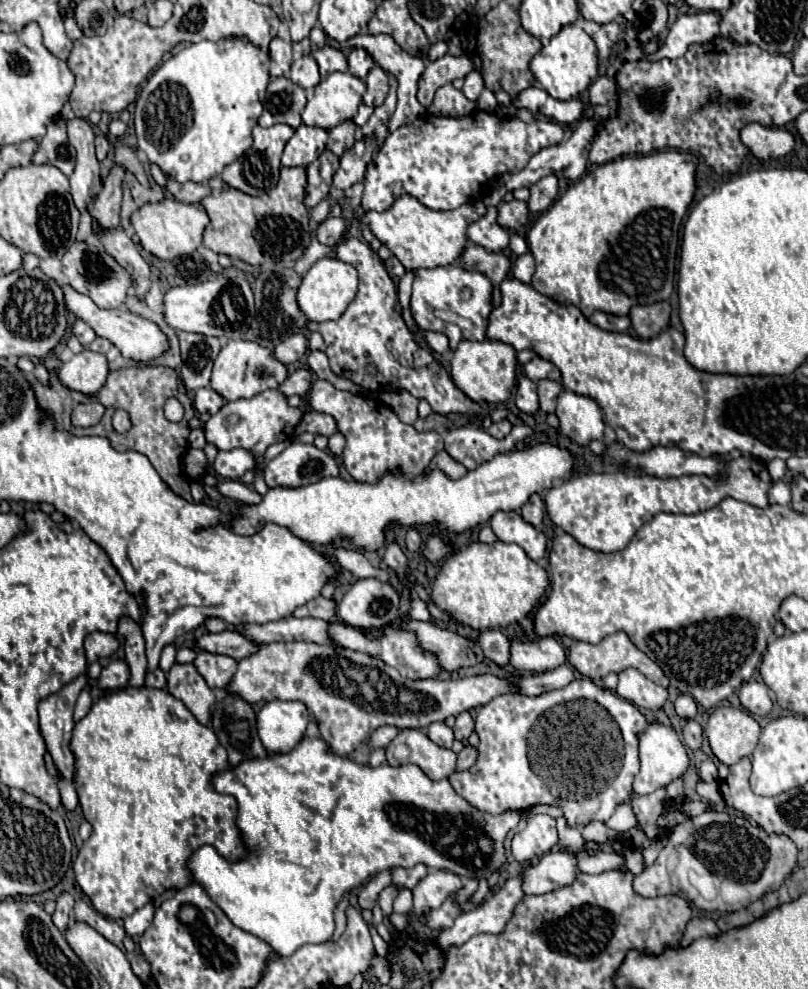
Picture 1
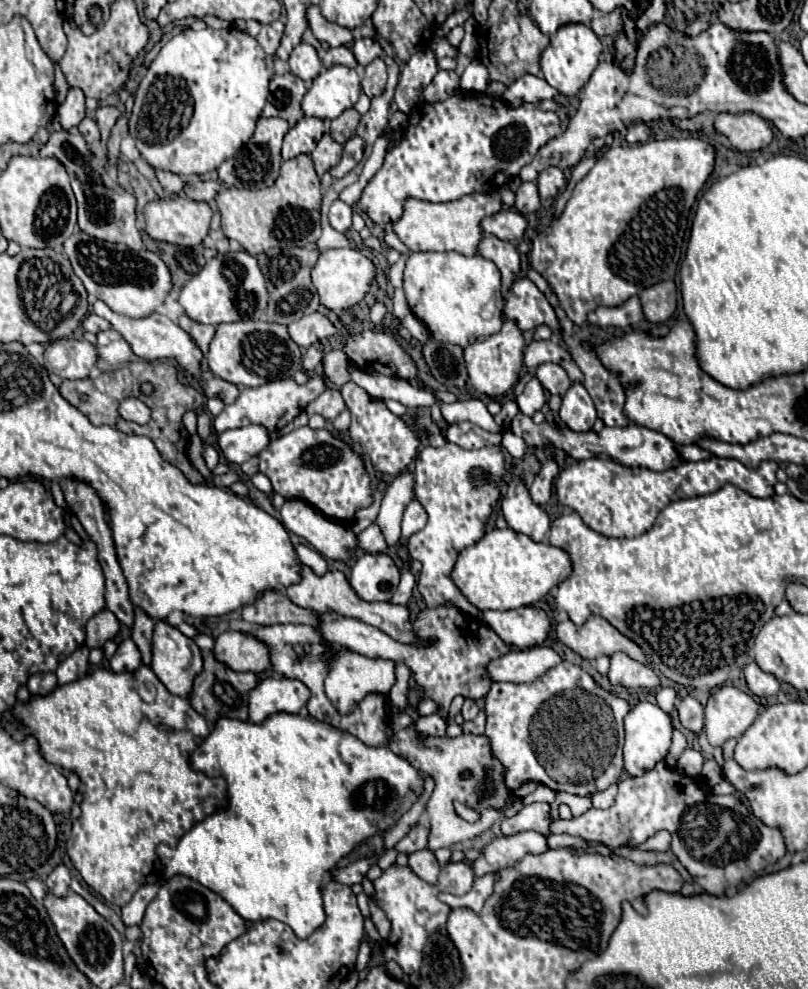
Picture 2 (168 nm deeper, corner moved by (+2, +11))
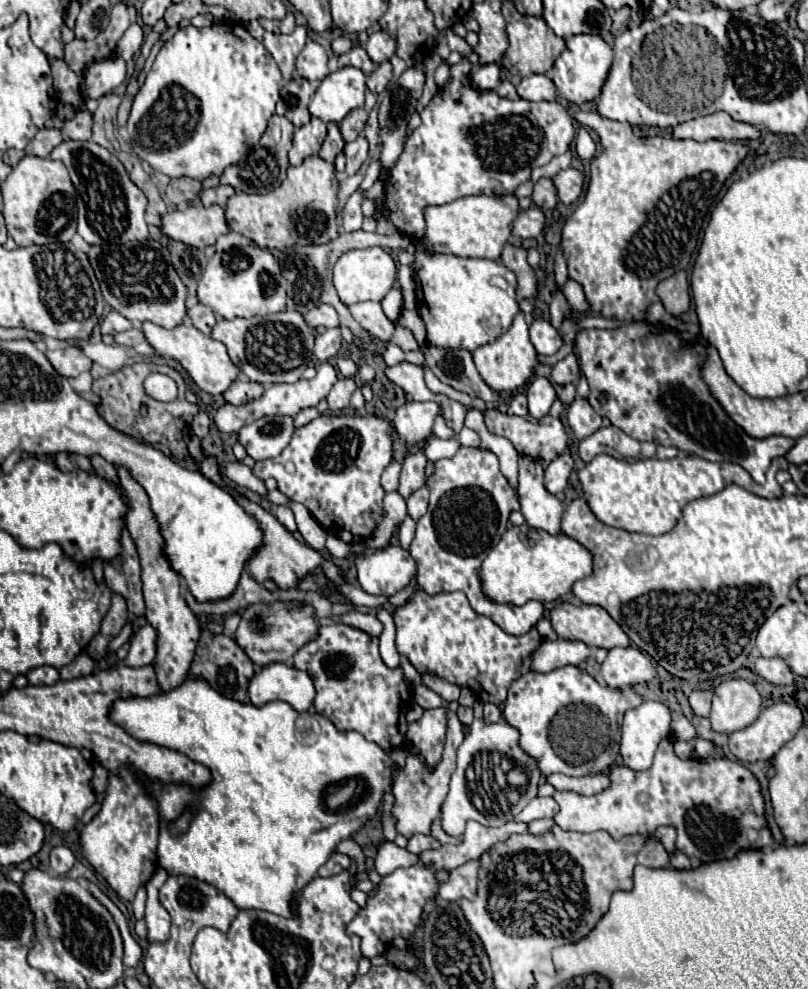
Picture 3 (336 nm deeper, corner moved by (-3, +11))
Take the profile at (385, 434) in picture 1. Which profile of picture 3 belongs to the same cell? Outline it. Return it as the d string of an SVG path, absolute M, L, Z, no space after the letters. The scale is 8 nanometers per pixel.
M433 438L428 442L425 455L429 461L436 462L442 458L453 457L459 448L460 443L456 438L448 440Z

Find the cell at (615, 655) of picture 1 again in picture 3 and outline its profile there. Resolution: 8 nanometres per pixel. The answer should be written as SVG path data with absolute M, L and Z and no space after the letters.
M559 604L551 612L551 624L559 638L577 640L597 648L627 648L631 642L621 626L601 606Z

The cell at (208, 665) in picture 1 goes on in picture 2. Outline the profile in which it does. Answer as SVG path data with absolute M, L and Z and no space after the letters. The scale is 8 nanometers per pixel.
M226 630L216 638L214 656L236 672L266 672L270 668L270 648L266 642L240 630Z

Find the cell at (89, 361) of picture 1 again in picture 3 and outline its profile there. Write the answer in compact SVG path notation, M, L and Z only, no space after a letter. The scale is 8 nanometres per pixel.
M77 346L49 350L47 360L65 378L77 378L81 372L91 370L91 364L93 364L91 358L87 358Z

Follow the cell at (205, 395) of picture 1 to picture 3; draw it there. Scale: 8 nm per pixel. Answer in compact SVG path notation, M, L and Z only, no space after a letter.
M237 378L225 392L223 392L223 398L225 402L229 404L247 404L255 398L259 398L263 394L263 386L261 384L255 384L255 382L249 382L245 378Z

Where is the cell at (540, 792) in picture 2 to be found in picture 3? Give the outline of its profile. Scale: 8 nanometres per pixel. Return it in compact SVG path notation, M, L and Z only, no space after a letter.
M667 738L663 740L663 744L659 744L651 770L631 772L631 768L627 766L611 766L609 780L611 788L595 796L581 796L575 792L555 792L553 798L559 804L559 812L555 814L555 824L567 832L583 832L583 834L605 830L611 834L613 840L621 840L623 836L631 834L653 834L657 826L673 826L677 830L677 850L681 850L699 864L731 860L743 850L763 850L773 846L773 836L763 816L761 794L757 790L751 794L751 788L759 788L759 782L745 766L737 762L731 762L727 758L679 760L673 752L673 740Z

